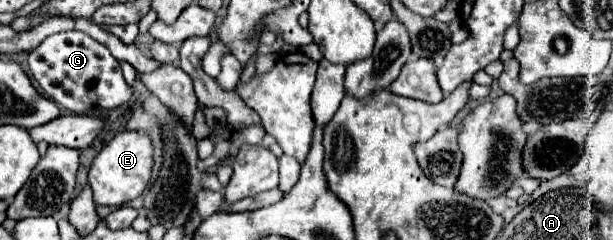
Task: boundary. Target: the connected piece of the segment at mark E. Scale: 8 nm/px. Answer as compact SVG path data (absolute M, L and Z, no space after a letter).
M121 132L117 134L107 146L101 148L101 152L93 158L93 164L89 168L89 186L93 190L93 200L97 206L123 206L137 196L143 194L143 190L149 184L151 178L151 166L153 166L153 146L145 132Z

